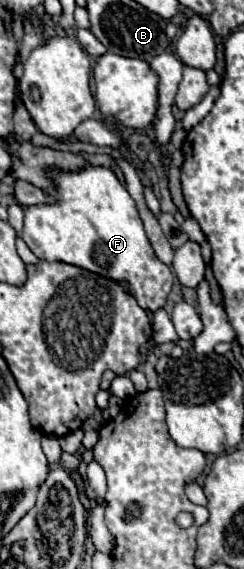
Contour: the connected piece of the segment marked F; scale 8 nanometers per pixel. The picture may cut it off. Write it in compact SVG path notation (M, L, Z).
M90 167L78 173L52 169L48 177L56 183L56 203L24 209L22 239L30 251L42 261L70 263L124 285L142 309L152 313L164 309L174 283L172 271L156 257L136 205L114 171L106 167Z

